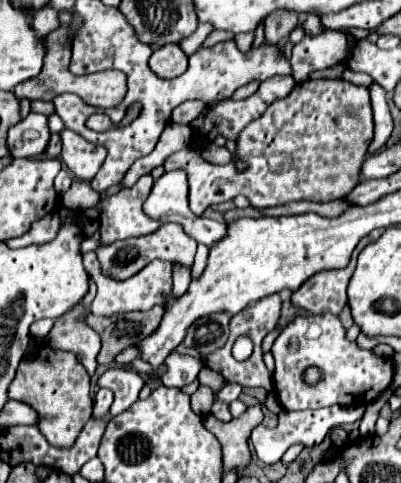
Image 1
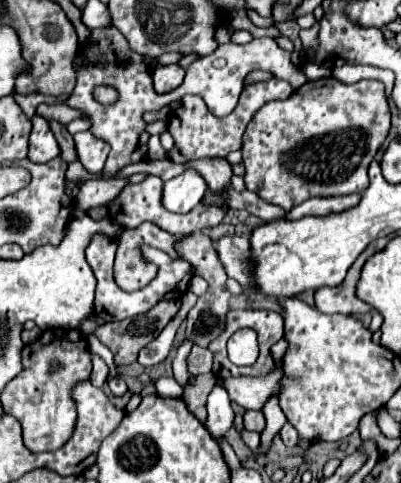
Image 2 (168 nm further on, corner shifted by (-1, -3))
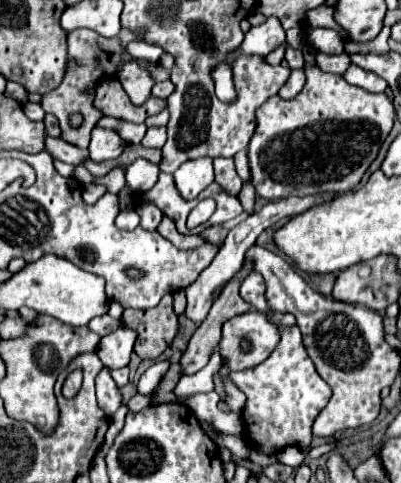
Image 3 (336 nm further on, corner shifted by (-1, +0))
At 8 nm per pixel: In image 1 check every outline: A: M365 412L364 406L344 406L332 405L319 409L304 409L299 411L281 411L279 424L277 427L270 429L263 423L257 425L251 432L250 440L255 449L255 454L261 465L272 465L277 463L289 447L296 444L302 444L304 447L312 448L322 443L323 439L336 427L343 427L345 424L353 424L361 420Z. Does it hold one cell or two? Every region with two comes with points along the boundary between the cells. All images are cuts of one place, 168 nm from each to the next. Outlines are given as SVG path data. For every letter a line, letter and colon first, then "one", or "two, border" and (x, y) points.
A: one

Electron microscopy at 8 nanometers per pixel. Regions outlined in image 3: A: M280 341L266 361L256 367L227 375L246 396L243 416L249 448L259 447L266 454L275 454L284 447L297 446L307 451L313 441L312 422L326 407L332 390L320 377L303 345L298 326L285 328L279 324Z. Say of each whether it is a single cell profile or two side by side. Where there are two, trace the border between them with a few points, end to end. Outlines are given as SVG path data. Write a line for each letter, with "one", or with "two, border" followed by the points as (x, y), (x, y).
A: one

